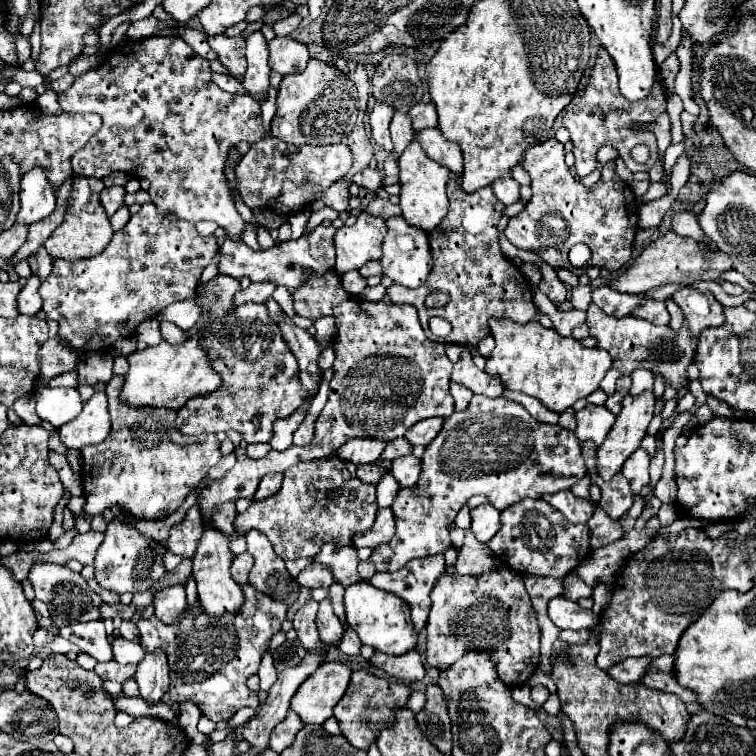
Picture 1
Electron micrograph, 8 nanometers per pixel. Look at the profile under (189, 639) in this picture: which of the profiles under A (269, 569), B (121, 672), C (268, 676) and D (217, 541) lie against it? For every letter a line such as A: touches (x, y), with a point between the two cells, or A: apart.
A: touches (266, 595)
B: apart
C: touches (260, 661)
D: touches (228, 612)

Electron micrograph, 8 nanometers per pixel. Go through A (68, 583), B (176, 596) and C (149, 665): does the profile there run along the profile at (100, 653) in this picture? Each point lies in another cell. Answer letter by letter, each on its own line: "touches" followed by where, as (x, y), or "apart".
A: touches (79, 621)
B: apart
C: apart

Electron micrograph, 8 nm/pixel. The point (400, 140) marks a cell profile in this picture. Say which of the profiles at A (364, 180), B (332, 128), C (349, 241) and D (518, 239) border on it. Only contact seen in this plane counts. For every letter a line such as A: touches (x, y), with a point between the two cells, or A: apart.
A: apart
B: apart
C: apart
D: apart

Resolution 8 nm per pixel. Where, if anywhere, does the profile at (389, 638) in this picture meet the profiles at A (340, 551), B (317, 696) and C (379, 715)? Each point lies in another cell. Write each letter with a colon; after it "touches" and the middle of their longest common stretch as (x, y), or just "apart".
A: touches (352, 583)
B: apart
C: apart

